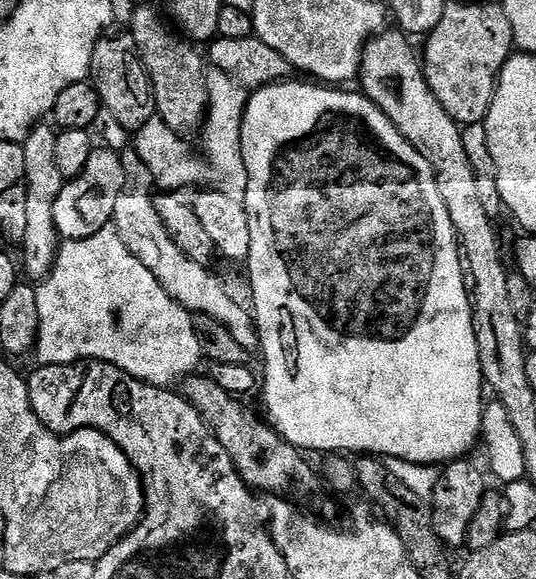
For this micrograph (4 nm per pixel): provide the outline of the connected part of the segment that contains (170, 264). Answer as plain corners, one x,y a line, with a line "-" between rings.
130,148
122,154
122,165
126,167
126,183
116,196
116,208
112,225
116,232
120,232
120,240
124,240
124,248
160,280
160,288
172,296
184,309
190,311
191,315
203,314
212,316
216,324
224,324
228,332
232,332
232,337
239,344
244,344
244,348
254,352
259,349
258,327
254,321
254,315
249,309
246,310
226,291
226,286
213,273
211,267
204,264
196,264
196,260
188,260
180,248
176,248
176,243
172,236
168,236
168,228
164,228
164,222
156,213
154,207
154,194
156,183
148,168
140,160
138,151

